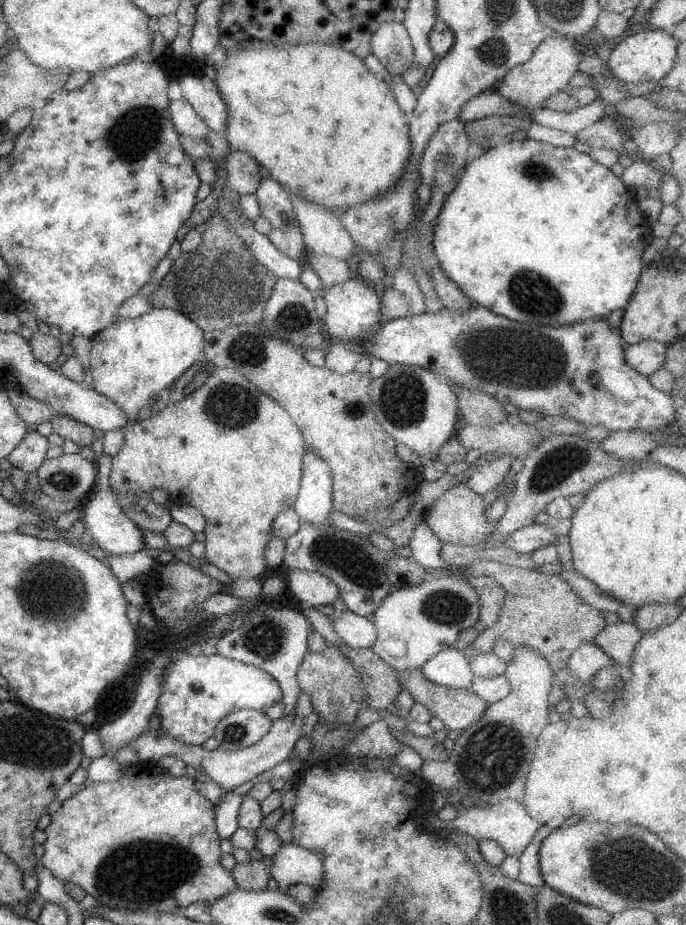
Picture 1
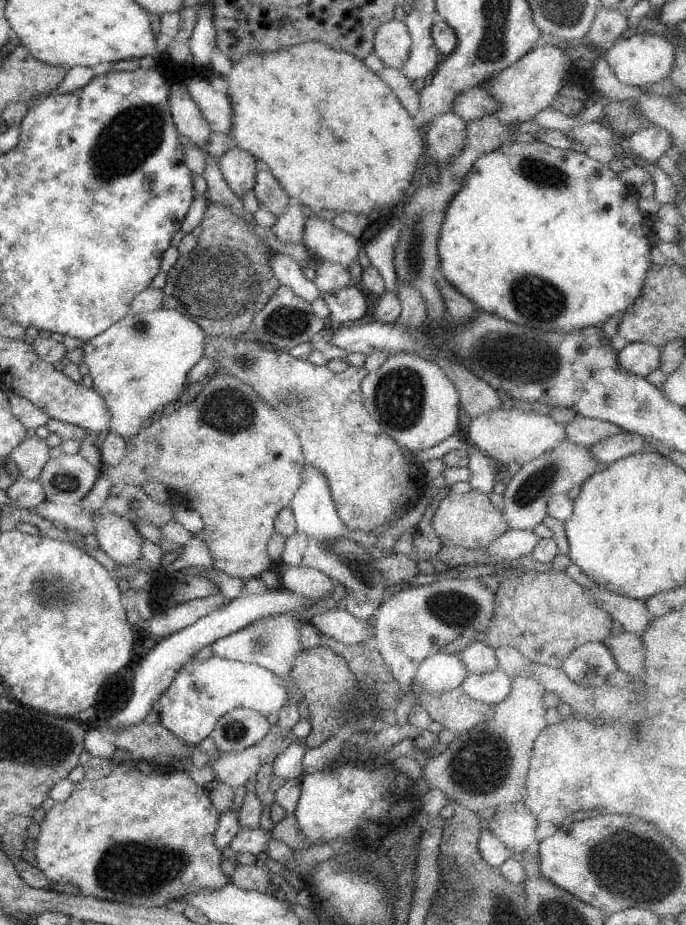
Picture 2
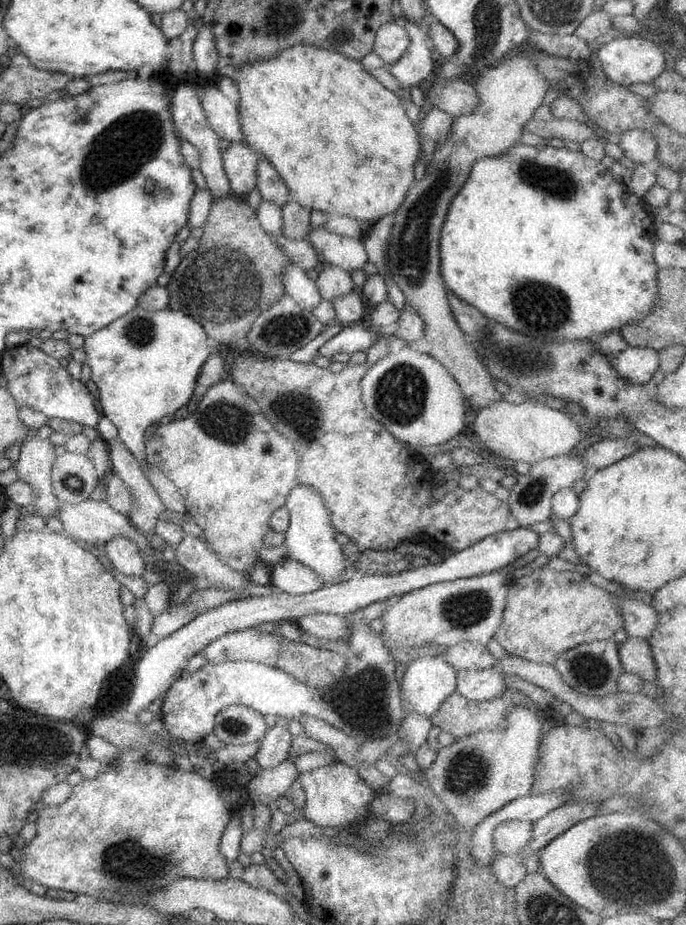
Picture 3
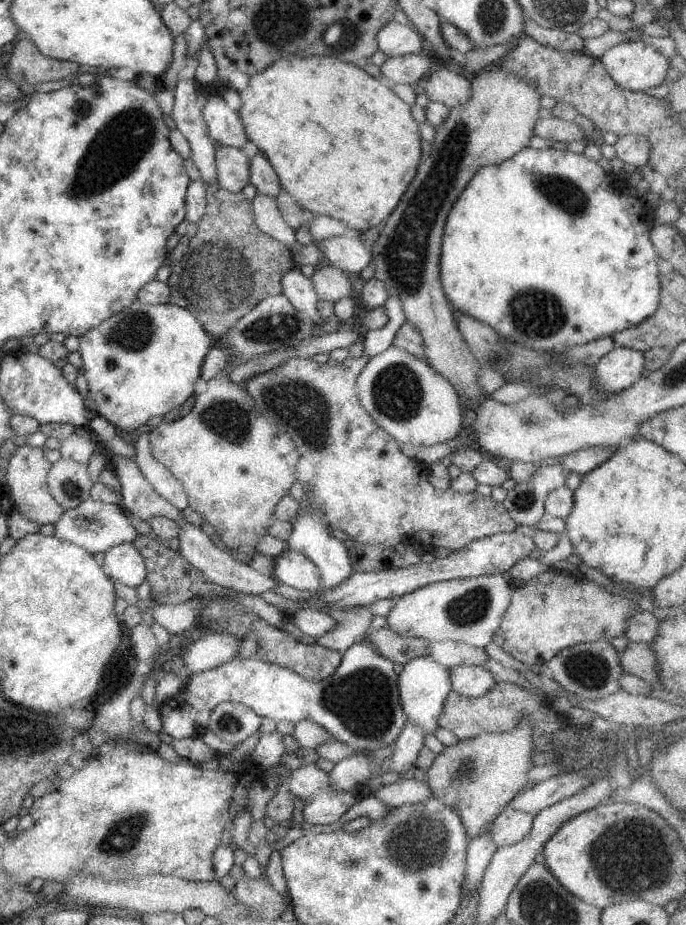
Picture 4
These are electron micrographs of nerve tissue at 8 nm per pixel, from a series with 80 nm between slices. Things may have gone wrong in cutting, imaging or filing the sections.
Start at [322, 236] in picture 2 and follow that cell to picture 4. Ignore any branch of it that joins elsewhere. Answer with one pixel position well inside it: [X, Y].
[347, 254]

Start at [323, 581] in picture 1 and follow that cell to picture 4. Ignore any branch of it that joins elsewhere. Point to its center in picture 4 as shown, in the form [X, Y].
[292, 568]

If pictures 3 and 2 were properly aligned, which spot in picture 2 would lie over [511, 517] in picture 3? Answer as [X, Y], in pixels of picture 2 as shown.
[506, 519]

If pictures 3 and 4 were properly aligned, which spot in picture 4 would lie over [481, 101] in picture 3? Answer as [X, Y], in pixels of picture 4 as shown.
[486, 100]

